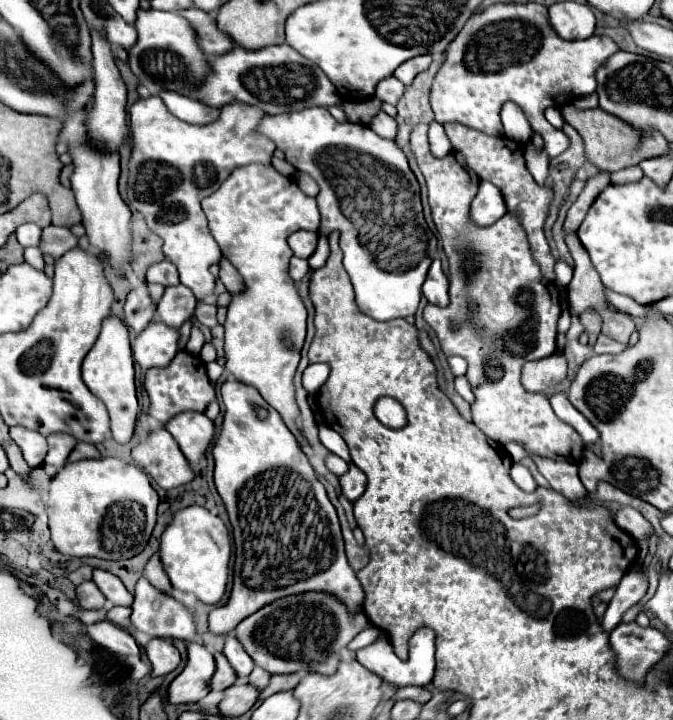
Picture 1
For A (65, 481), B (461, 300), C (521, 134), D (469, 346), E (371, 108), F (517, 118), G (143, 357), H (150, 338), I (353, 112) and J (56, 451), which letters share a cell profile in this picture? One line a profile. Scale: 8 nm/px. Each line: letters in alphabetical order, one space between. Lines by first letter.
A
B D
C F
E I
G H
J

